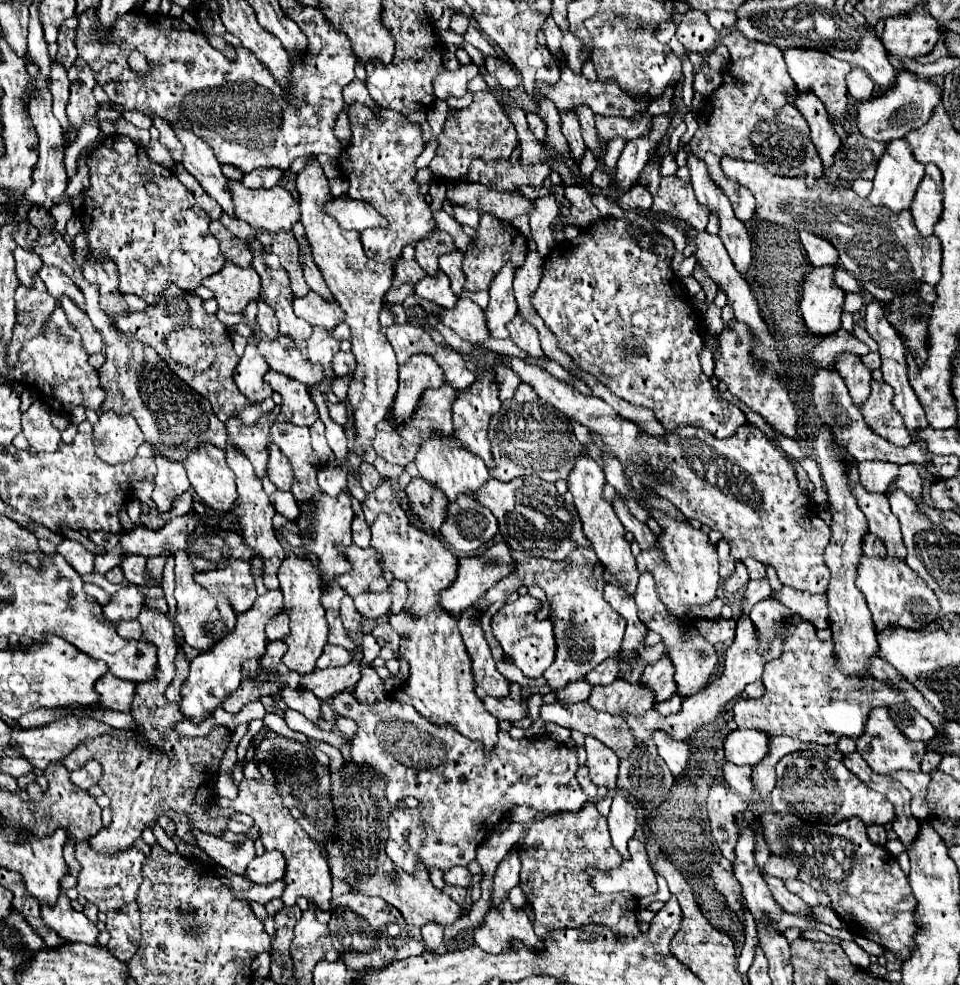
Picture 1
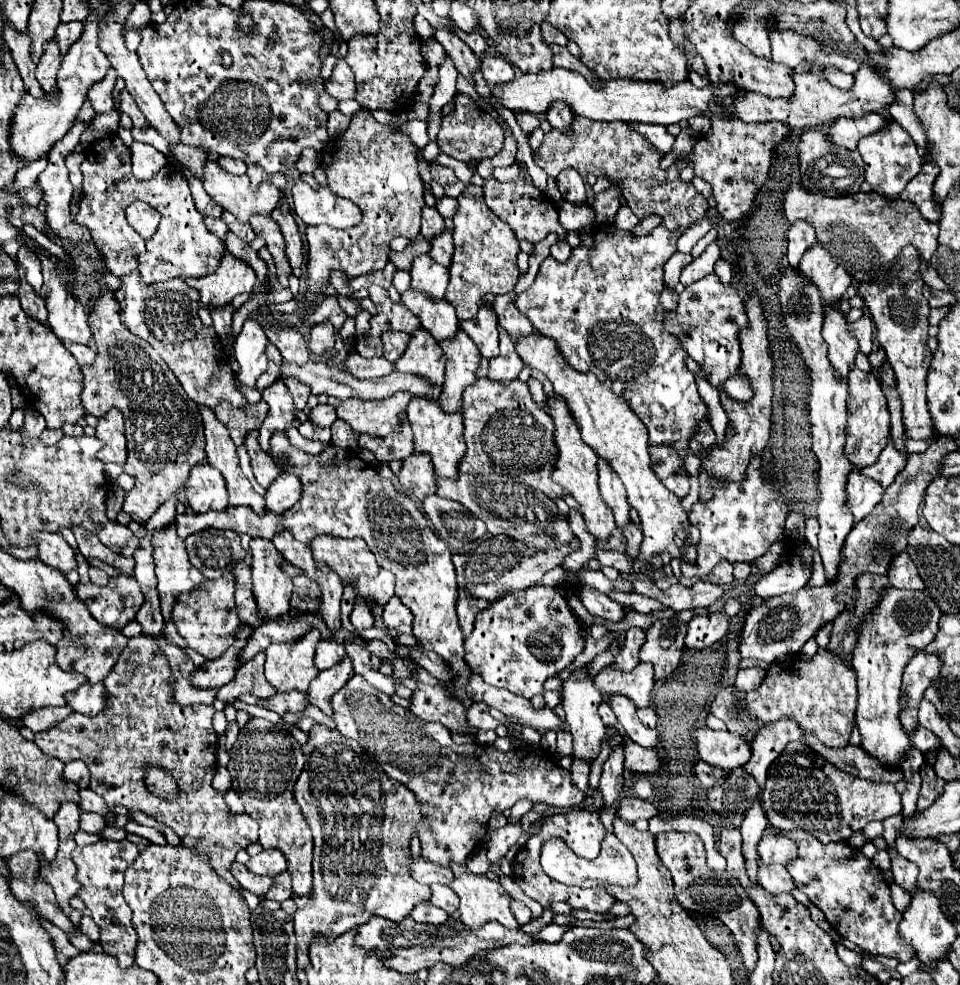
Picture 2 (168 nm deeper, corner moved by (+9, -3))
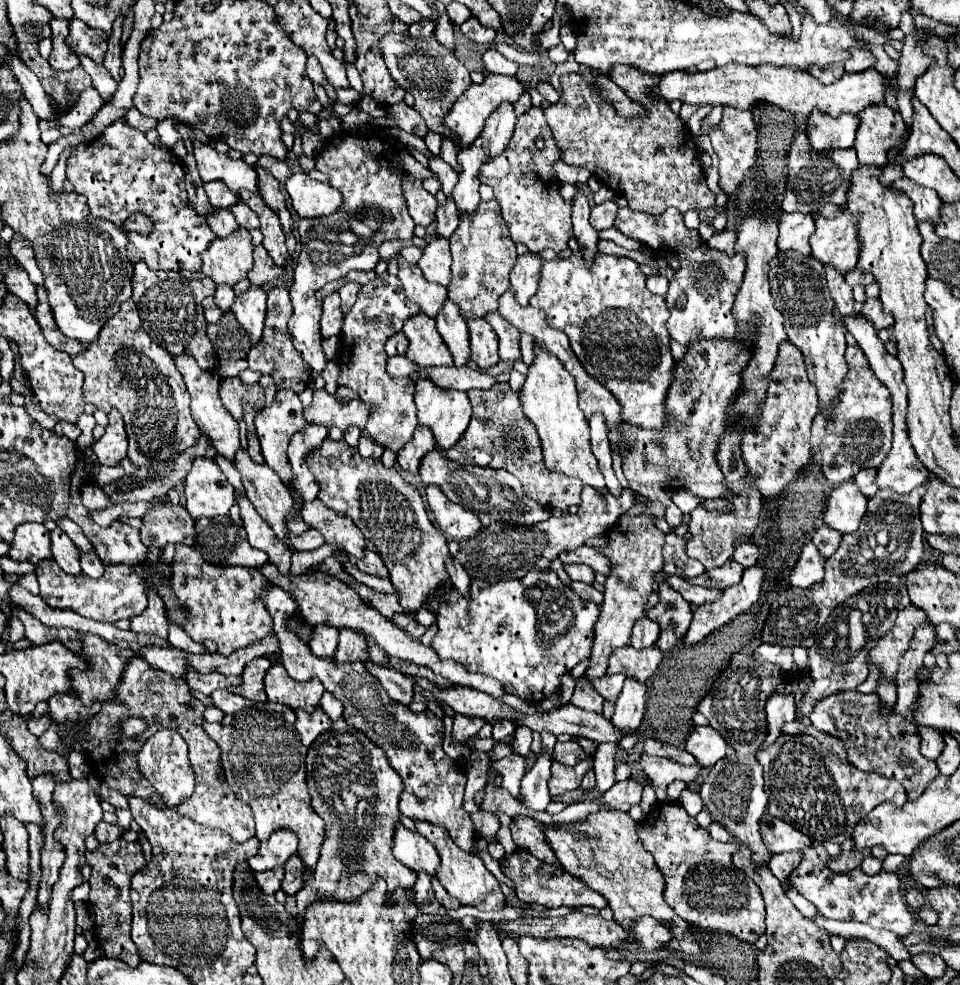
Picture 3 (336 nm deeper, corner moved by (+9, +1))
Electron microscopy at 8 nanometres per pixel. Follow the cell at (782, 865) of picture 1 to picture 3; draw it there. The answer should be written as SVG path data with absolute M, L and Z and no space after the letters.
M763 814L761 836L763 836L763 844L771 854L801 850L811 844L811 836L799 832L797 828L791 828L791 824L783 820L775 820L775 816L771 814Z

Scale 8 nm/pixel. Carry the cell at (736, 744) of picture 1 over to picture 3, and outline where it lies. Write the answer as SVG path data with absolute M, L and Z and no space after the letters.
M695 726L687 738L685 750L689 754L693 754L695 760L703 768L713 766L717 760L721 760L723 756L729 754L729 746L727 746L725 738L711 726Z

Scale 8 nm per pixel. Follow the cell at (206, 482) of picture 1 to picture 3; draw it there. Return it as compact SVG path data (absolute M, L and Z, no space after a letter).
M195 458L185 478L185 508L193 520L227 516L235 502L235 488L209 458Z

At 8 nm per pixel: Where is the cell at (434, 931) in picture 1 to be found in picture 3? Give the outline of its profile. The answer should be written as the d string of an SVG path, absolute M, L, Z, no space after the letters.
M419 872L417 882L415 882L415 902L417 902L419 910L425 914L441 912L441 904L435 898L431 880L433 880L433 876L427 876L427 872Z

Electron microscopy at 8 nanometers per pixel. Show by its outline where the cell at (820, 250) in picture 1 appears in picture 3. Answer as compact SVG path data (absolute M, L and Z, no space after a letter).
M783 214L779 222L777 246L779 250L797 250L803 256L811 256L809 238L815 232L813 216L803 214Z

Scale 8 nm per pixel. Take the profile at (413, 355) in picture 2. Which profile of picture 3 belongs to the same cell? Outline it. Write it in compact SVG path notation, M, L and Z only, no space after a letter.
M419 312L405 322L403 332L409 338L409 360L419 366L453 366L451 352L447 352L433 318L427 318Z

